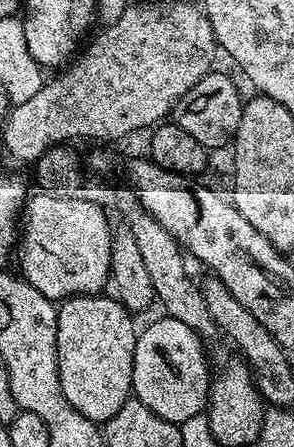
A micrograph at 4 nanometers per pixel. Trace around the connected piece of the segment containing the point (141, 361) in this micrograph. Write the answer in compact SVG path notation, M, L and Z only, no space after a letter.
M161 317L137 332L134 341L132 395L139 399L156 417L181 425L189 418L203 414L210 397L212 367L208 362L204 340L184 321Z

